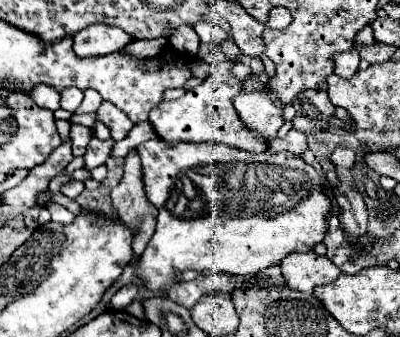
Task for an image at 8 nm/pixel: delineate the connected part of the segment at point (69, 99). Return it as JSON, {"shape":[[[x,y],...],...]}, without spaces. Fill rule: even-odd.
{"shape":[[[68,87],[60,93],[60,107],[66,109],[66,111],[76,111],[78,105],[82,103],[82,91],[76,89],[76,87]]]}

